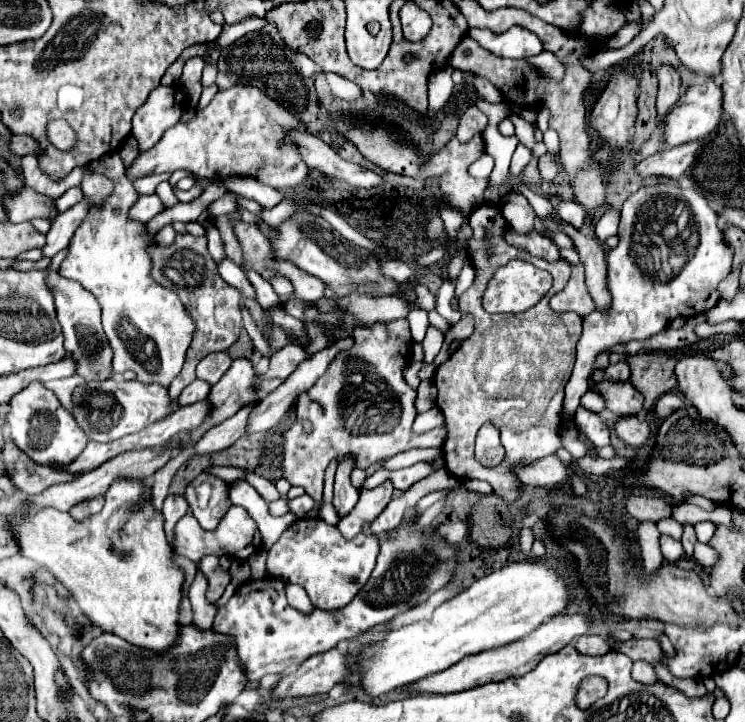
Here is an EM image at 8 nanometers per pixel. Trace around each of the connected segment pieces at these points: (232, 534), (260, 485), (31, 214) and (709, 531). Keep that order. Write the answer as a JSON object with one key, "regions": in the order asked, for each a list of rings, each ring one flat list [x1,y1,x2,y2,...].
{"regions":[[[231,506,227,514,221,518,219,526,213,532,207,532,199,526,199,522,191,516,185,514,179,524,175,526,175,552,181,556,187,556,195,564,201,562,203,556,215,554,215,556,235,556,235,558,249,558,261,548,261,534,255,524,255,520,249,516,249,512,241,506]],[[253,472,247,474,247,482,253,484,253,486,261,492,261,496,263,496,267,502,273,502,273,500,279,500,279,498,281,498,281,494,277,492,277,488,275,488,273,482,269,482,269,480,265,480,265,478,253,474]],[[31,188,19,190,15,196,9,196,5,200,7,204,7,216,9,222,29,222,33,218,45,218,55,220,59,210,55,208,55,202,43,194,37,194]],[[699,522,699,524,695,524,697,540,699,542,709,542,711,536,715,534,715,528,717,528,717,524,713,524,713,522]]]}

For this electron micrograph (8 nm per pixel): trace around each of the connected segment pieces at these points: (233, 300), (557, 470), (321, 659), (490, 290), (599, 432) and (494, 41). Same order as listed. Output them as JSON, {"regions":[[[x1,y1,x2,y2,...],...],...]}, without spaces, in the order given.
{"regions":[[[177,234,175,242,167,248,155,246,151,248,153,254,153,280,157,280,159,284,163,284,165,288,173,290,183,304,187,306,187,310,191,312,197,330,195,330,195,338,191,342,191,348,187,350,185,356,185,364,183,370,179,372,179,376,171,382,169,392,171,398,177,400,181,390,191,384,195,380,195,368,197,364,213,352,223,352,227,350,237,338,239,332,243,328,243,320,241,320,241,312,239,312,239,290,231,288,217,272,217,264,213,262,209,250,207,250,207,238,197,238,191,234]],[[547,456,531,468,519,468,519,478,531,486,557,486,567,478,567,468,557,456]],[[333,648,311,656,295,670,281,676,271,694,275,700,327,694,345,676,349,676,345,656,337,648]],[[511,260,505,266,497,268,495,276,489,280,483,292,483,308,487,312,523,312,535,306,551,288,551,274,535,268,523,260]],[[579,406,579,408,577,408,577,414,575,414,575,422,577,422,577,426,589,436,589,440,591,440,597,448,609,444,611,430,609,430,607,422,605,422,599,414,595,414,595,412,591,412,591,410]],[[513,26,499,35,494,35,488,29,471,28,469,36,477,40,483,48,503,58,527,58,527,56,537,56,543,51,538,36,519,26]]]}

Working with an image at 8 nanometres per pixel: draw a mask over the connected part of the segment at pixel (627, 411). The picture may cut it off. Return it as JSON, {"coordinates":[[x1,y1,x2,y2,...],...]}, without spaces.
{"coordinates":[[603,382,599,384,599,392,605,396,607,410,619,418,643,416,647,412,643,408,643,395,630,382]]}

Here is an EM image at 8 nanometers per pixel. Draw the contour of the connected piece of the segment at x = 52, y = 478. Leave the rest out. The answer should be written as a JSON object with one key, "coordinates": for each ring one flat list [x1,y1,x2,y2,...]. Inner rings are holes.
{"coordinates":[[11,440,5,442,5,446,3,446,3,460,9,466,9,474,11,474,13,484,25,496,39,494,39,492,43,492,43,488,49,488,51,484,75,478,69,472,55,472,49,466,41,466,41,464,33,462]]}

